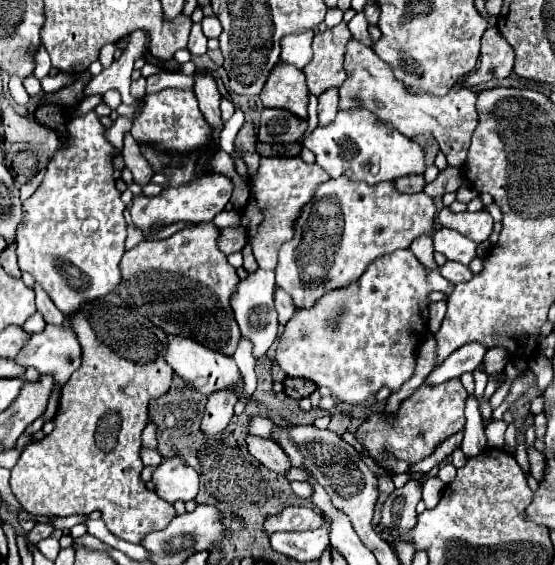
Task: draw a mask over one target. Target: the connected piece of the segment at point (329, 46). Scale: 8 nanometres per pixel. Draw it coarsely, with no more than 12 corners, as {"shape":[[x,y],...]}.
{"shape":[[346,22],[314,36],[312,60],[304,66],[316,96],[346,78]]}

